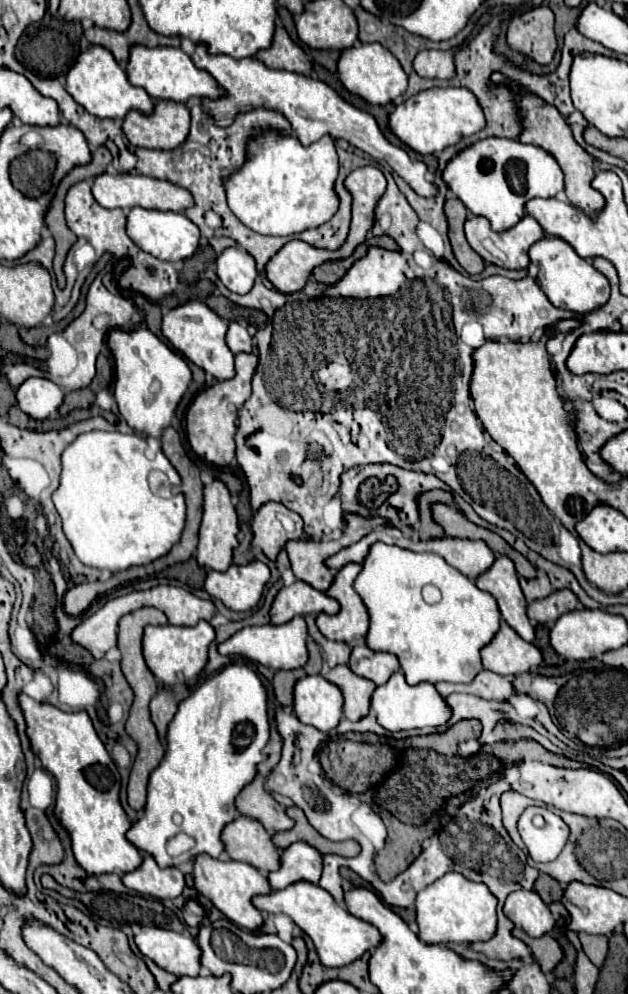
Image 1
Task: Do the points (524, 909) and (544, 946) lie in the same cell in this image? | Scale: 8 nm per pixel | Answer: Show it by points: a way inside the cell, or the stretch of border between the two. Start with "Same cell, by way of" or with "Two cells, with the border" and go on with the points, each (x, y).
Two cells, with the border (514, 927), (520, 927), (527, 935), (534, 938), (551, 934)

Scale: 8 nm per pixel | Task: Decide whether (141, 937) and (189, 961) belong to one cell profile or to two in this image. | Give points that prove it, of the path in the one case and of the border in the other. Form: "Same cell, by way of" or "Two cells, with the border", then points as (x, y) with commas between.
Same cell, by way of (175, 940)

